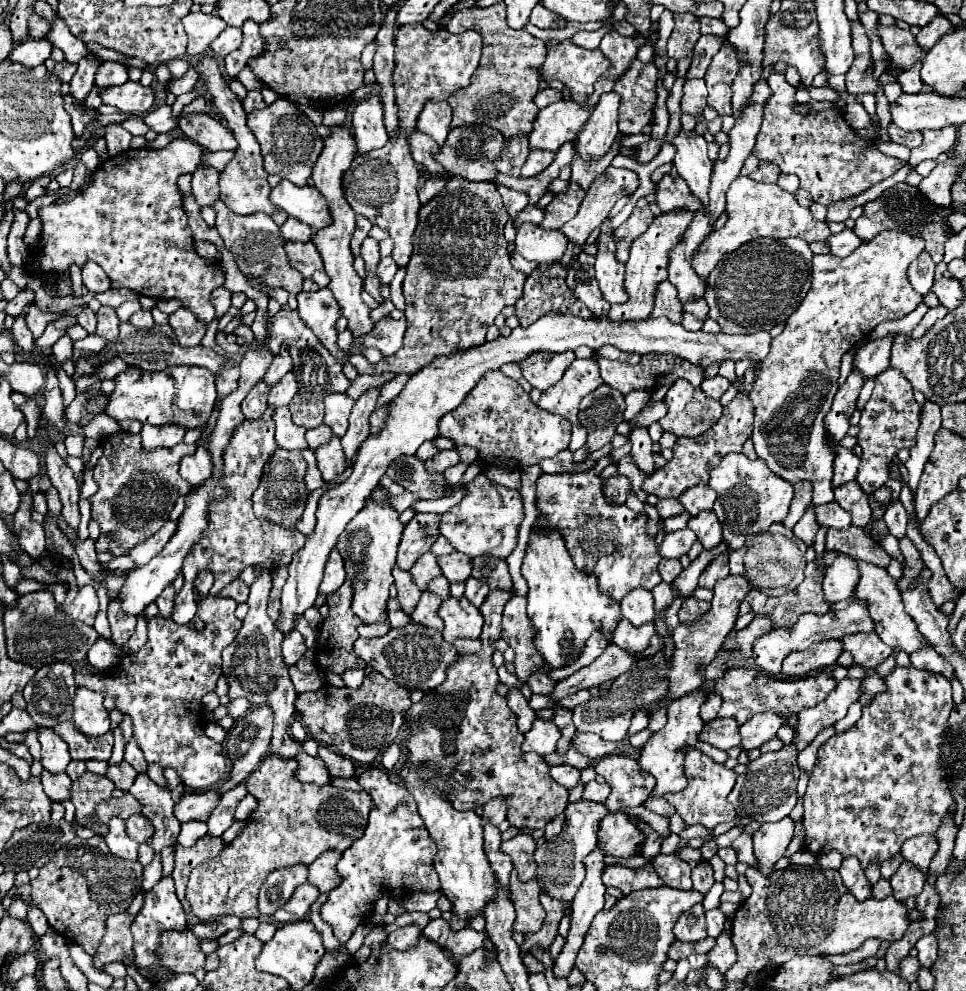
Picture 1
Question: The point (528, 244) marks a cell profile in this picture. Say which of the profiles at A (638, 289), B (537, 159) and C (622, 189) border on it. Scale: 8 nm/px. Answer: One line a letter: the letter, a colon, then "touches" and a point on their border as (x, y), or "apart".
A: apart
B: apart
C: touches (564, 235)

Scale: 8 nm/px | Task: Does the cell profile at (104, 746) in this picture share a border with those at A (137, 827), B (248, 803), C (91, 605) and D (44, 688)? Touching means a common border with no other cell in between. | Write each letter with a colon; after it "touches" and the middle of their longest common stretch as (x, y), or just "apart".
A: apart
B: apart
C: apart
D: touches (61, 722)

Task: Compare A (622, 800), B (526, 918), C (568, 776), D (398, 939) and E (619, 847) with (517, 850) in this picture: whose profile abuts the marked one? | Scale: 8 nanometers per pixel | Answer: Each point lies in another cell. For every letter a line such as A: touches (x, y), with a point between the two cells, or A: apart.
A: apart
B: touches (521, 878)
C: apart
D: apart
E: apart

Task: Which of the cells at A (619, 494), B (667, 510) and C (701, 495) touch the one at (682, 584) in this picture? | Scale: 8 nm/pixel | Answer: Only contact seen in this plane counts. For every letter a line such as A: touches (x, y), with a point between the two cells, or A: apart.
A: apart
B: apart
C: apart

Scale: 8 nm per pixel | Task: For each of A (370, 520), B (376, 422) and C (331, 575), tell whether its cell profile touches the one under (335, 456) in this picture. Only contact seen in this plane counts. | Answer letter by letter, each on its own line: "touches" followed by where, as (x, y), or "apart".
A: apart
B: apart
C: apart

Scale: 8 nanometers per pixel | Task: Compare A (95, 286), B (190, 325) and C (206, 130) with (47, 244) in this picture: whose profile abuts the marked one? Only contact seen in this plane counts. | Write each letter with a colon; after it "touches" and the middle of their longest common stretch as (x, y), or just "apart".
A: touches (102, 270)
B: touches (193, 314)
C: touches (196, 143)

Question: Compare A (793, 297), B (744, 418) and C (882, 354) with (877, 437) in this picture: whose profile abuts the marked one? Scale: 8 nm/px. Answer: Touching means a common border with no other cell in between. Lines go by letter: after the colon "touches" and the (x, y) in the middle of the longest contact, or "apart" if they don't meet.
A: apart
B: apart
C: touches (882, 371)

